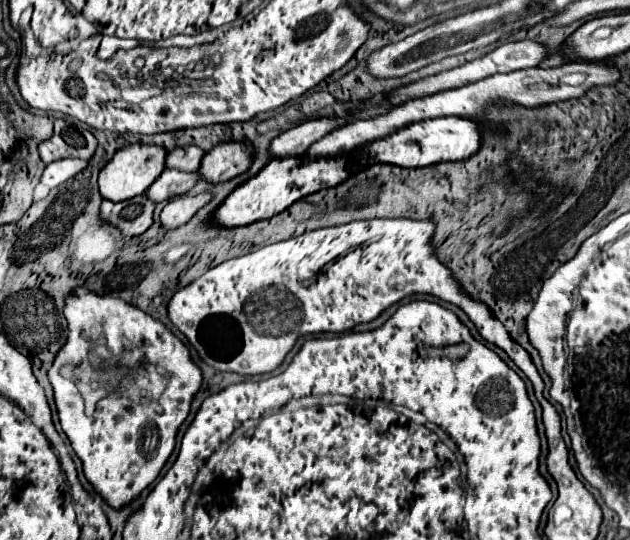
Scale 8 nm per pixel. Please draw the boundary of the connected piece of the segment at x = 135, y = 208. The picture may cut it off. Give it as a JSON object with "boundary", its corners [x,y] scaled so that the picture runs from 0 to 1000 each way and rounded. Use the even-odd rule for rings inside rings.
{"boundary":[[[216,361],[190,376],[162,372],[159,380],[162,409],[184,420],[197,439],[225,435],[244,409],[241,394],[244,376],[232,361]]]}

